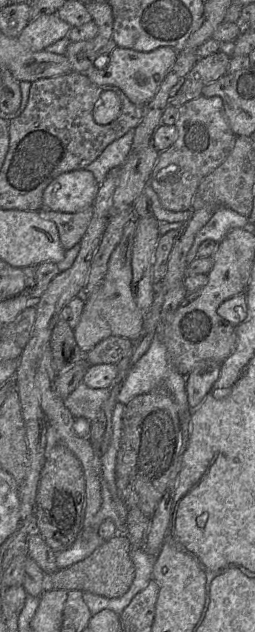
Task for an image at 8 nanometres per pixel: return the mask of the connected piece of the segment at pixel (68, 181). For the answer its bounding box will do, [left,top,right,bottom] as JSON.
[44,170,100,213]

